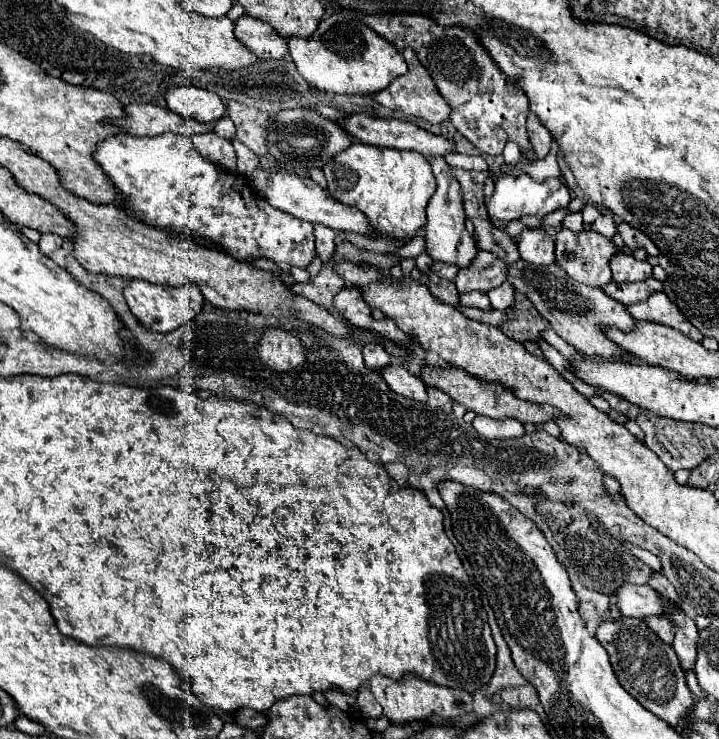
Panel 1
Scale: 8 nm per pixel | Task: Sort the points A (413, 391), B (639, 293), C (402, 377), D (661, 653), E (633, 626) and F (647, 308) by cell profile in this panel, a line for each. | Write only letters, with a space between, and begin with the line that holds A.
A C
B
D E
F

